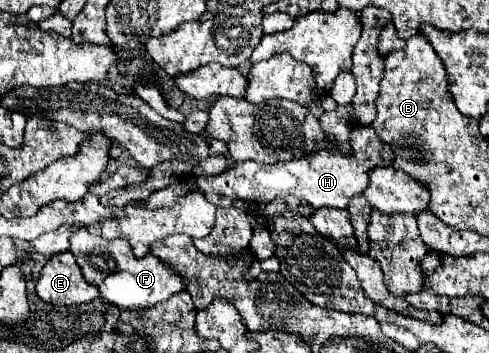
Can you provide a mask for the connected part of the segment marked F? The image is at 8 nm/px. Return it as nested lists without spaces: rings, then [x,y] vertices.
[[[76,228],[70,234],[70,252],[74,254],[78,266],[82,268],[84,278],[92,284],[98,284],[100,298],[106,304],[116,306],[120,310],[150,308],[158,302],[168,300],[172,294],[184,290],[184,282],[180,274],[164,266],[152,254],[146,254],[144,258],[136,258],[130,250],[130,244],[122,238],[108,242],[100,234],[94,234],[86,228]]]

